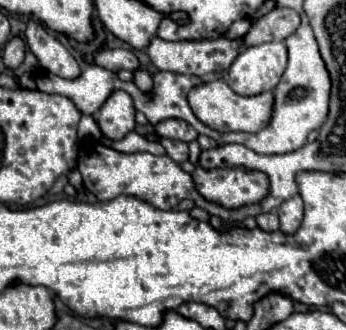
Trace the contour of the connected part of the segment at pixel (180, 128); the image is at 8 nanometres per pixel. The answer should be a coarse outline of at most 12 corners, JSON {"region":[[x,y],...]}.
{"region":[[184,120],[156,124],[160,138],[192,142],[198,132]]}

